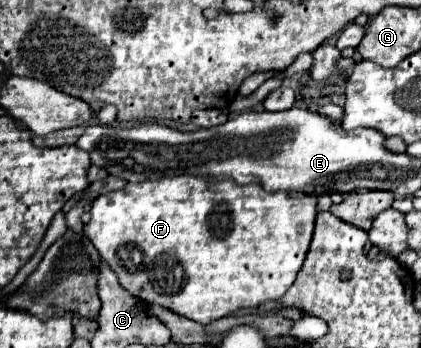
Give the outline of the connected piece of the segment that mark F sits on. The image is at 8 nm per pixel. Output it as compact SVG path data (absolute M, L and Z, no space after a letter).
M174 176L126 184L122 190L98 196L84 232L134 296L194 322L210 324L238 308L256 308L266 300L278 300L292 286L312 240L316 202L314 194L266 192L258 184L238 186L228 178L206 182L194 176Z

